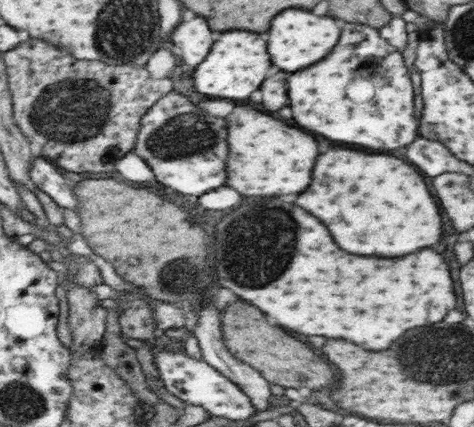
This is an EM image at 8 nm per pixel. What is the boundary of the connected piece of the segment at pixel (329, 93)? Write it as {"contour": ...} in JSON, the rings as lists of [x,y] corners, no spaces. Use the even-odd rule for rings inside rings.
{"contour":[[[350,23],[350,27],[342,27],[342,43],[338,43],[338,47],[334,47],[334,51],[332,51],[330,55],[326,55],[326,59],[322,59],[322,63],[314,63],[314,67],[306,67],[306,71],[296,71],[294,75],[290,75],[290,77],[286,79],[286,93],[288,93],[288,105],[290,105],[290,109],[292,109],[292,119],[294,119],[294,121],[296,121],[296,123],[298,123],[298,125],[300,125],[300,127],[304,129],[304,131],[312,131],[312,133],[318,133],[318,135],[322,135],[322,137],[326,137],[326,139],[330,139],[330,141],[348,143],[348,145],[358,145],[358,147],[364,147],[364,149],[384,149],[384,151],[392,151],[392,149],[400,149],[400,147],[404,147],[404,145],[412,143],[412,141],[414,141],[414,137],[418,135],[416,131],[418,131],[418,125],[420,125],[420,123],[416,123],[416,119],[414,119],[414,89],[412,89],[412,83],[410,83],[410,77],[408,77],[406,65],[404,65],[404,61],[402,61],[400,53],[398,53],[398,51],[396,51],[396,49],[394,49],[392,45],[388,45],[388,43],[386,43],[386,41],[384,41],[384,39],[382,39],[382,37],[380,37],[378,33],[376,33],[376,29],[372,29],[372,27],[368,27],[368,25],[356,25],[356,23],[352,25],[352,23]],[[348,31],[350,31],[350,33],[360,33],[360,41],[356,39],[356,41],[352,41],[352,43],[350,43],[350,33],[348,33]],[[350,81],[354,81],[354,85],[358,85],[358,87],[362,87],[362,83],[364,83],[366,87],[370,87],[370,91],[368,91],[370,95],[366,93],[366,97],[368,97],[368,99],[366,99],[366,97],[362,97],[360,101],[354,101],[354,99],[352,99],[352,91],[350,91],[350,89],[352,89],[354,85],[352,85]]]}

